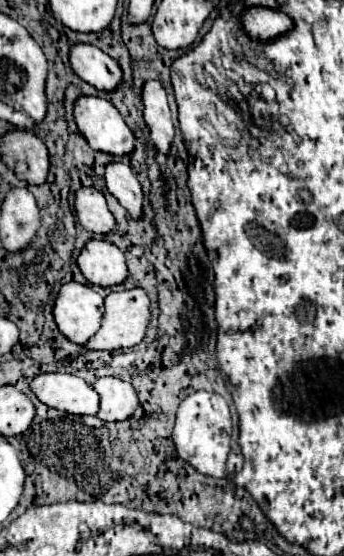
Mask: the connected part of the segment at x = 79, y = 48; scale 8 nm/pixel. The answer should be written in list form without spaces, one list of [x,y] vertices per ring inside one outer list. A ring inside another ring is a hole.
[[[74,45],[70,49],[70,63],[80,79],[106,93],[118,89],[124,81],[120,63],[94,45]]]

